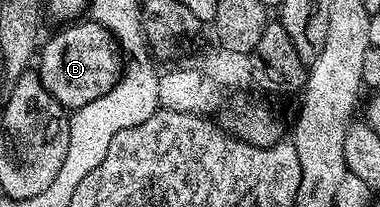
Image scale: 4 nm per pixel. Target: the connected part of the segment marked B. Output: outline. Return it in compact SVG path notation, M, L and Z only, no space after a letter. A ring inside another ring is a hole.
M89 20L83 24L77 23L81 22L70 23L73 24L70 28L65 28L62 32L55 33L49 41L46 39L39 48L39 64L41 60L39 75L41 77L41 85L66 110L76 110L87 106L87 102L95 102L95 98L99 98L103 94L110 92L123 75L123 67L121 68L121 60L123 61L122 53L115 43L114 37L110 35L107 29L101 24Z

